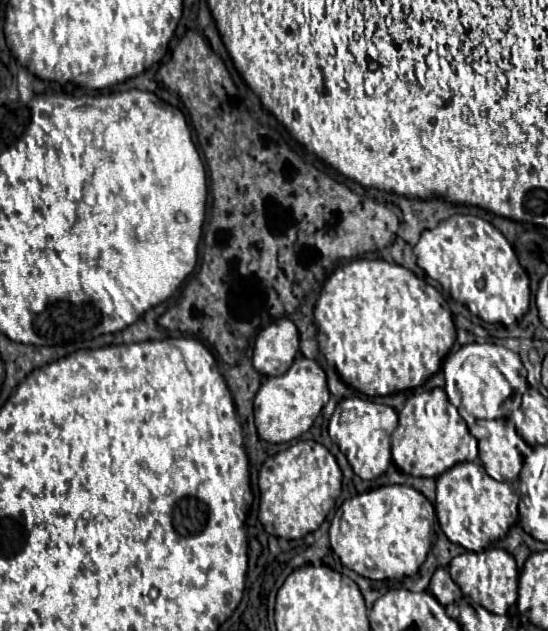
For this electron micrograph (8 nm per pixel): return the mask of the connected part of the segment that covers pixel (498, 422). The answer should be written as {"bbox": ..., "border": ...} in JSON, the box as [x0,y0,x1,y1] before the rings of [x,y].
{"bbox":[471,419,532,482],"border":[[[505,419],[478,420],[471,426],[471,434],[479,440],[479,458],[485,466],[485,472],[501,482],[513,482],[523,466],[524,459],[532,452],[517,433],[515,427]]]}

